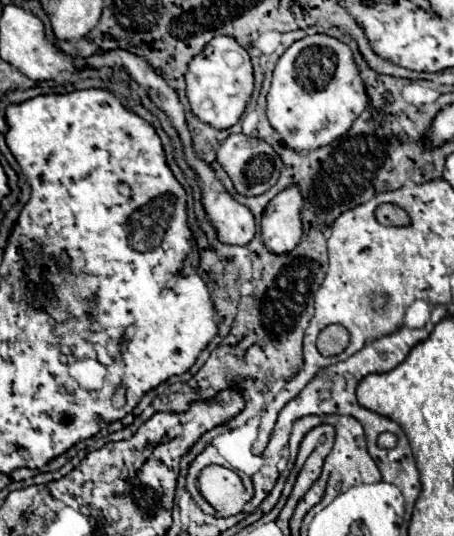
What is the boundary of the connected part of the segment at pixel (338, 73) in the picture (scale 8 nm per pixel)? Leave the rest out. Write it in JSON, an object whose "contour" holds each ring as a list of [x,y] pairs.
{"contour":[[[327,35],[295,41],[279,59],[267,93],[267,119],[281,141],[293,151],[313,151],[345,135],[367,107],[365,85],[355,67],[351,49]]]}

